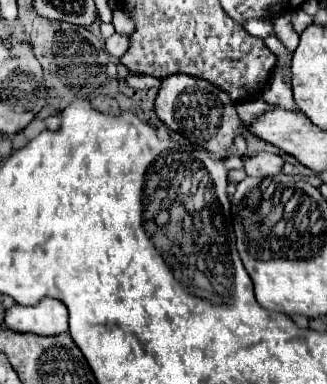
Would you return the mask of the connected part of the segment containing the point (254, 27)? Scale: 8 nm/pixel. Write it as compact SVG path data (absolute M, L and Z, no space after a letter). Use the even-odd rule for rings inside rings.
M249 19L249 23L243 23L245 31L249 31L249 35L255 35L255 37L267 37L267 35L273 35L273 27L267 19Z

